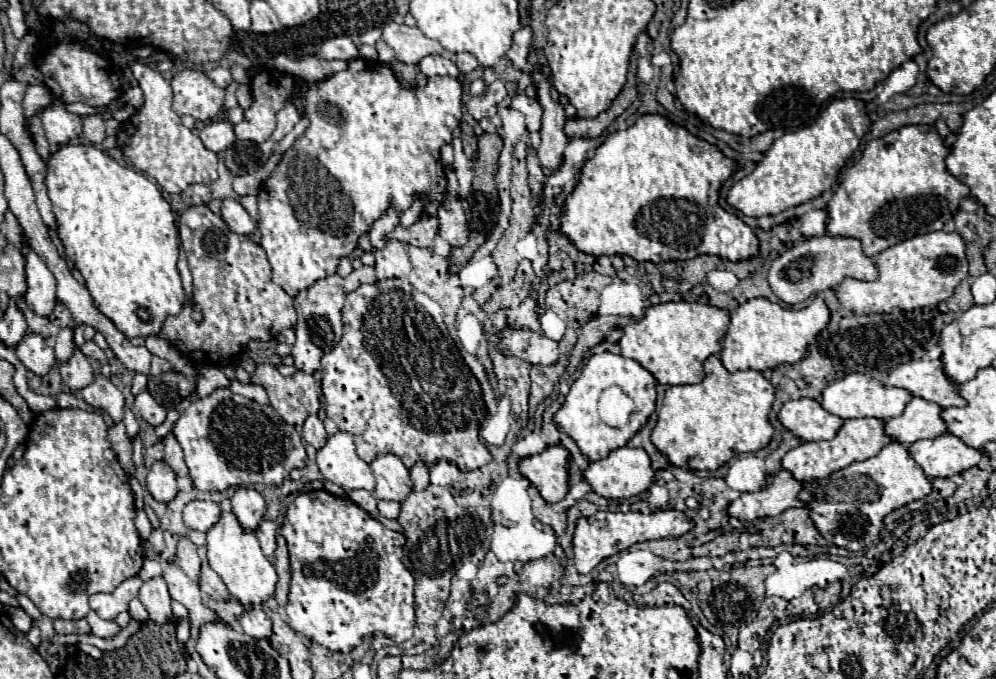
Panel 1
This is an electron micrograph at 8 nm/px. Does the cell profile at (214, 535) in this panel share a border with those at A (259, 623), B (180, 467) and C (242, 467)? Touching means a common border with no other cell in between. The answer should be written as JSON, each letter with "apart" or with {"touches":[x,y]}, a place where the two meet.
{"A":{"touches":[254,605]},"B":"apart","C":"apart"}

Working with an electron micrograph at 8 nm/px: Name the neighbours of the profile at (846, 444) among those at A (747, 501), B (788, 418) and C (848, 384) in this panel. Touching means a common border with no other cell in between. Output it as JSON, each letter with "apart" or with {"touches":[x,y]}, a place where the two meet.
{"A":{"touches":[793,475]},"B":{"touches":[826,439]},"C":{"touches":[866,416]}}

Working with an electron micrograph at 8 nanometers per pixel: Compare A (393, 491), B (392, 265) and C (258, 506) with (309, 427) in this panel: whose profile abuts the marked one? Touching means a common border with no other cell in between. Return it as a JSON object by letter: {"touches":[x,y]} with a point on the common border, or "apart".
{"A":"apart","B":"apart","C":"apart"}

